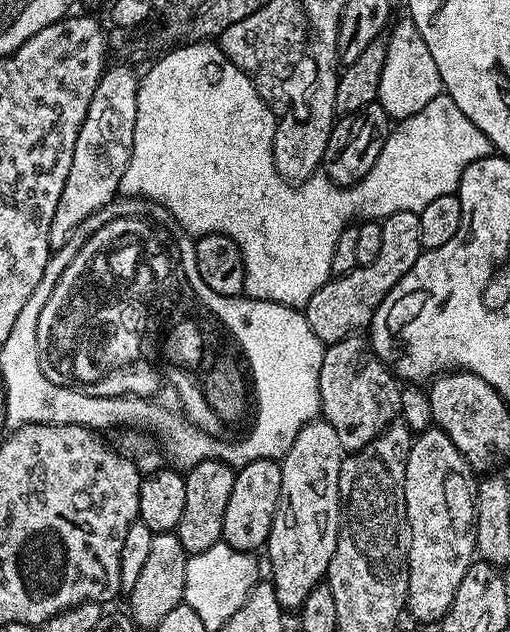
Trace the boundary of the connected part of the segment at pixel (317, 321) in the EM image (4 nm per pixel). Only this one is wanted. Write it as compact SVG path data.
M418 212L391 213L381 223L379 257L375 257L371 265L359 265L351 273L330 278L317 290L315 297L307 301L303 314L307 325L311 325L311 333L315 333L321 343L328 345L364 332L372 324L383 297L387 297L387 293L391 293L397 282L412 269L415 261L419 261L422 250Z

